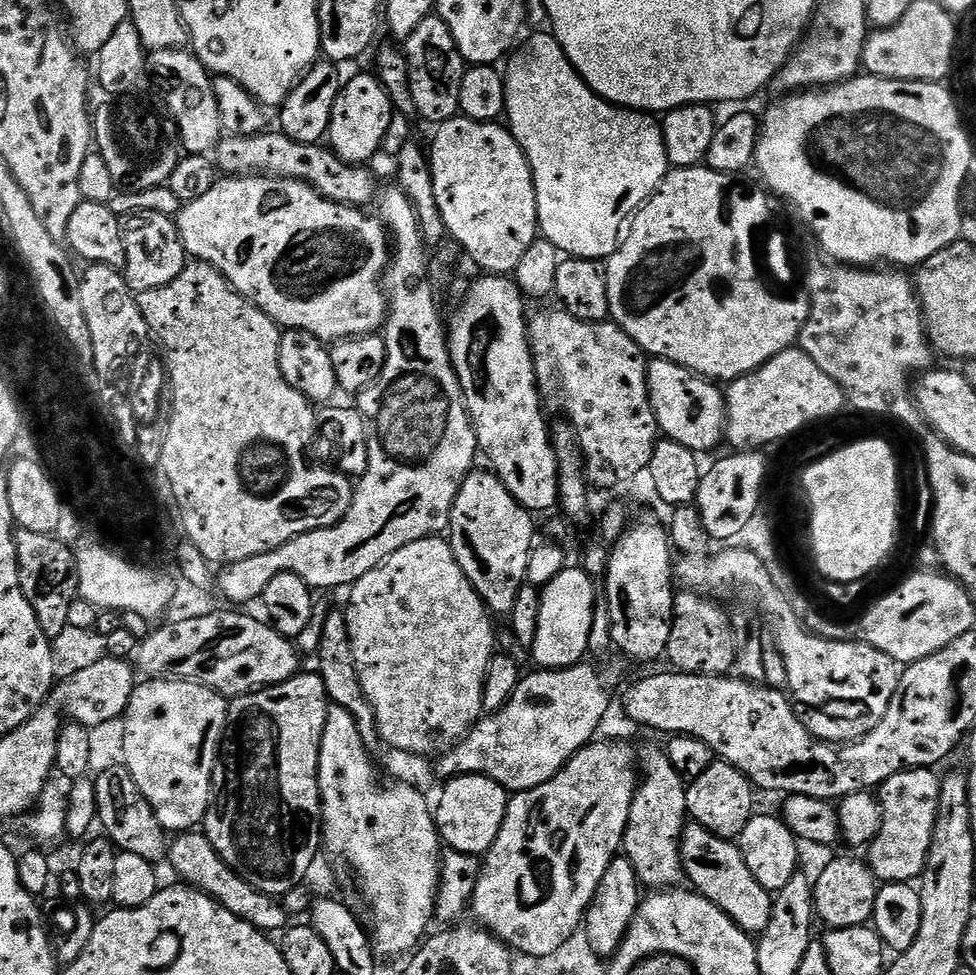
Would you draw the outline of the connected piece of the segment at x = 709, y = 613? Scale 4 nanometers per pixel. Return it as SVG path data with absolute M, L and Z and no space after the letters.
M680 590L672 597L672 629L670 630L670 642L666 653L666 660L669 660L671 667L677 672L689 672L692 676L727 676L733 671L735 666L735 648L734 648L734 630L731 626L731 618L729 609L724 609L723 603L717 602L713 597L705 596L701 593L691 590Z

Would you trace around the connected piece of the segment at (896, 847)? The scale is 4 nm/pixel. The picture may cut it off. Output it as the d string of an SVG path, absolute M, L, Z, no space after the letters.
M907 768L886 778L886 782L880 785L880 829L866 848L866 863L877 881L907 884L915 881L915 876L916 879L923 877L938 818L941 777L936 774L931 768Z

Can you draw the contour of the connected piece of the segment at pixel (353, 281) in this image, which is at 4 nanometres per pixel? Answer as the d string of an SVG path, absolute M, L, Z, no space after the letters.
M228 176L227 178L217 179L215 186L206 194L202 194L202 198L198 198L189 204L184 204L183 207L181 207L179 215L175 217L175 222L176 229L180 231L180 237L184 243L185 253L187 253L189 257L195 258L197 261L214 265L214 267L228 279L228 284L233 290L246 297L254 306L261 308L270 319L275 320L276 323L280 325L281 329L291 330L297 328L303 332L314 334L325 342L335 342L337 340L349 340L352 336L370 336L379 333L381 329L383 329L390 311L390 305L387 296L384 294L384 285L382 283L384 273L387 272L390 263L390 233L375 215L367 216L366 213L368 212L361 210L359 207L349 207L347 204L336 204L334 201L327 200L326 197L317 193L311 185L304 184L301 180L283 180L280 176Z

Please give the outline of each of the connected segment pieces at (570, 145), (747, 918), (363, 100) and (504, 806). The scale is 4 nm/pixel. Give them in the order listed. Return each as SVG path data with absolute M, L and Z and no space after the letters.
M547 31L544 32L530 37L528 41L525 39L511 53L510 59L507 61L507 64L509 63L508 68L506 67L504 72L506 124L512 133L512 137L520 144L520 149L524 151L524 157L528 159L529 166L532 167L532 181L536 187L536 222L539 235L543 239L549 240L556 247L557 251L565 257L604 262L607 261L608 257L616 253L626 225L640 211L640 207L652 197L653 192L660 187L660 184L670 171L666 146L664 145L664 133L661 125L657 121L656 124L652 121L655 119L651 115L637 112L631 108L621 108L620 105L611 104L610 101L601 98L576 72L576 67L573 66L570 58L562 50L562 46L556 40L556 37Z
M688 822L680 835L680 865L689 884L700 895L706 897L718 910L722 910L743 932L760 934L770 922L773 893L767 892L750 874L746 858L742 858L739 847L731 839L716 836L701 824Z
M375 75L356 76L345 83L334 102L330 126L326 137L327 147L347 164L367 165L384 144L392 128L394 109L391 98Z
M453 776L447 781L440 801L435 801L436 831L451 851L468 852L472 856L487 853L498 838L498 830L508 809L509 793L488 776Z

